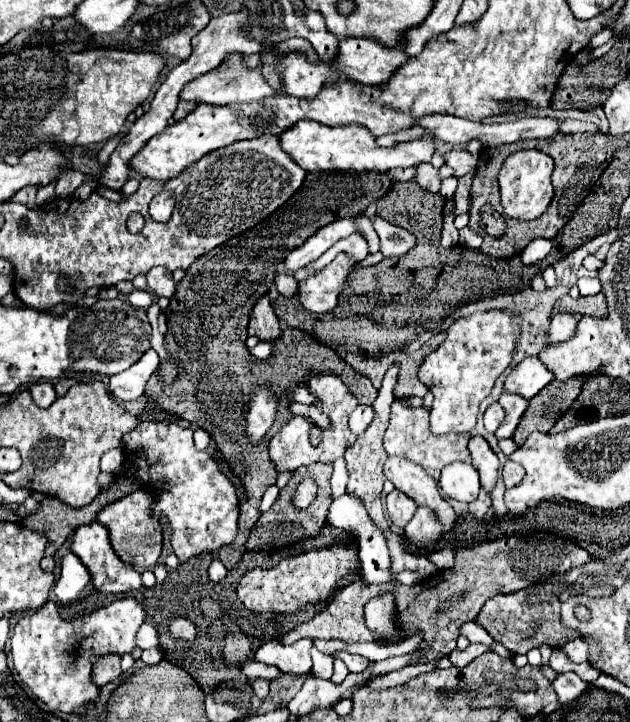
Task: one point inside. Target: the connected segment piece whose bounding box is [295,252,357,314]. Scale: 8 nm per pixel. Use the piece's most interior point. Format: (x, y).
(318, 294)

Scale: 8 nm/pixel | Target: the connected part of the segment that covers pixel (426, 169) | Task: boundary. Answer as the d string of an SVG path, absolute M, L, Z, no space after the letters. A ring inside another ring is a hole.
M419 164L417 166L417 176L415 180L419 182L421 188L429 190L429 192L439 192L441 188L441 176L439 176L439 170L433 168L431 164Z

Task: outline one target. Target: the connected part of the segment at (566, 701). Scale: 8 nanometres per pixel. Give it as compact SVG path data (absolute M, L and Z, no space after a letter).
M567 672L567 674L557 676L557 680L553 682L553 688L559 696L559 702L563 706L569 706L571 702L575 702L587 690L587 684L577 674Z

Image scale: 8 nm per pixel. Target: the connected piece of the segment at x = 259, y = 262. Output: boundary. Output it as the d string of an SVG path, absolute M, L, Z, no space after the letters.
M311 172L311 174L307 174L301 190L283 208L279 208L271 218L267 218L265 222L247 230L245 234L235 236L229 242L213 248L205 256L201 256L193 266L189 266L185 272L185 278L177 284L175 294L169 300L169 306L165 310L167 324L169 324L169 330L165 334L165 348L169 350L169 356L185 370L185 392L165 388L157 382L157 376L153 376L147 382L145 396L147 396L149 408L157 408L157 410L175 414L175 416L185 418L193 424L199 424L203 430L207 430L211 434L211 438L217 442L217 448L225 456L227 464L231 466L235 476L241 478L241 482L247 490L247 504L245 504L245 508L241 508L241 516L239 516L239 534L233 540L233 544L221 548L221 552L219 552L219 560L229 570L239 562L241 554L245 552L245 542L249 538L249 532L261 514L259 504L261 504L263 492L267 490L267 486L271 486L277 480L277 476L275 476L277 466L273 464L273 460L269 458L269 452L267 452L269 438L265 438L265 442L259 446L251 446L247 442L247 436L245 436L247 402L249 402L249 394L251 394L253 386L269 384L269 388L275 386L277 392L283 394L283 392L289 392L289 390L303 386L305 384L305 372L309 372L309 368L317 368L317 372L333 372L335 376L341 376L341 380L345 380L345 386L349 388L349 392L353 392L353 396L357 396L359 404L373 404L373 400L377 398L377 390L373 388L369 378L357 374L329 346L319 344L311 336L309 336L309 362L307 362L307 342L305 342L307 332L303 332L303 330L293 334L293 348L291 346L281 348L281 358L275 358L275 364L257 364L255 358L251 356L249 348L245 346L245 332L247 332L249 314L251 314L257 298L267 294L267 290L271 288L275 274L283 270L281 262L283 262L283 256L287 256L287 252L301 246L319 228L323 228L323 226L327 226L339 218L355 218L355 216L363 214L367 210L367 206L381 200L391 190L391 186L393 186L393 180L381 172Z

